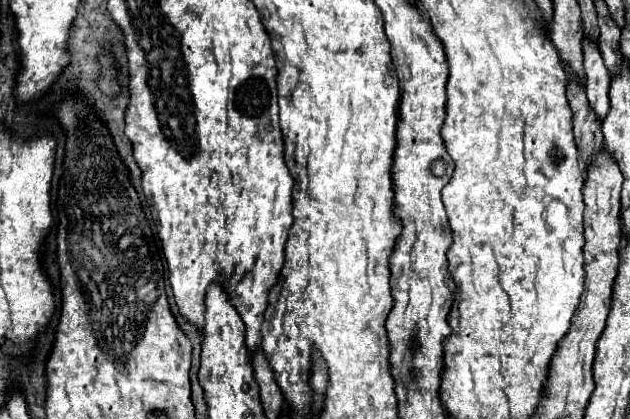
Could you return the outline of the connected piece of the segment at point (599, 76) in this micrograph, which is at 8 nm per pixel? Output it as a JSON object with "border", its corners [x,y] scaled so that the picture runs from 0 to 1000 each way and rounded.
{"border":[[[927,91],[924,124],[927,124],[927,167],[930,167],[930,234],[937,243],[937,258],[949,272],[949,286],[959,286],[968,263],[965,210],[968,210],[971,186],[959,158],[949,110],[943,100]]]}

